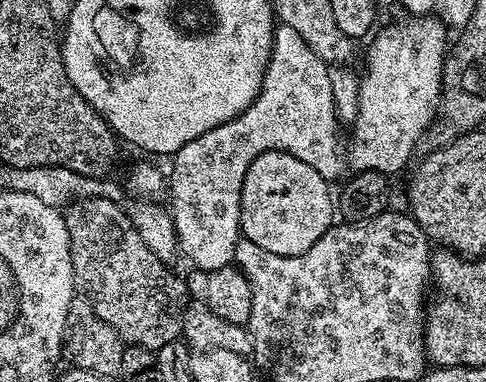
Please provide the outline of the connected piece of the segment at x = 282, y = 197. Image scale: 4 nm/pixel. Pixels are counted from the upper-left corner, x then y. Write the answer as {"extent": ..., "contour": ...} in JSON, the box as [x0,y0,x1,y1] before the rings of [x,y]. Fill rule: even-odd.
{"extent":[240,152,334,256],"contour":[[[263,152],[250,162],[246,170],[246,178],[240,195],[240,231],[243,239],[255,242],[256,245],[272,251],[274,254],[297,256],[308,252],[322,234],[334,223],[334,196],[328,193],[329,181],[314,170],[314,166],[306,166],[302,158],[292,156],[288,152]]]}

